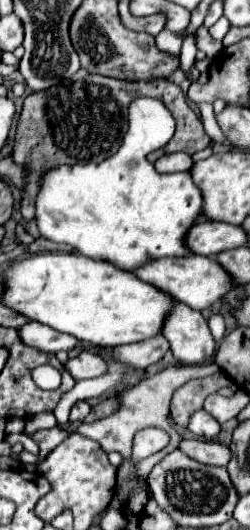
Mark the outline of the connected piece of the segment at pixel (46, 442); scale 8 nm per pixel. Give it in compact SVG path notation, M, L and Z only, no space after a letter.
M59 426L47 428L47 430L37 430L37 432L31 436L31 438L39 444L39 448L41 448L41 454L39 454L39 462L36 464L36 468L43 462L43 458L45 458L57 444L61 444L67 436L69 436L69 432L65 432L65 430L59 428Z

